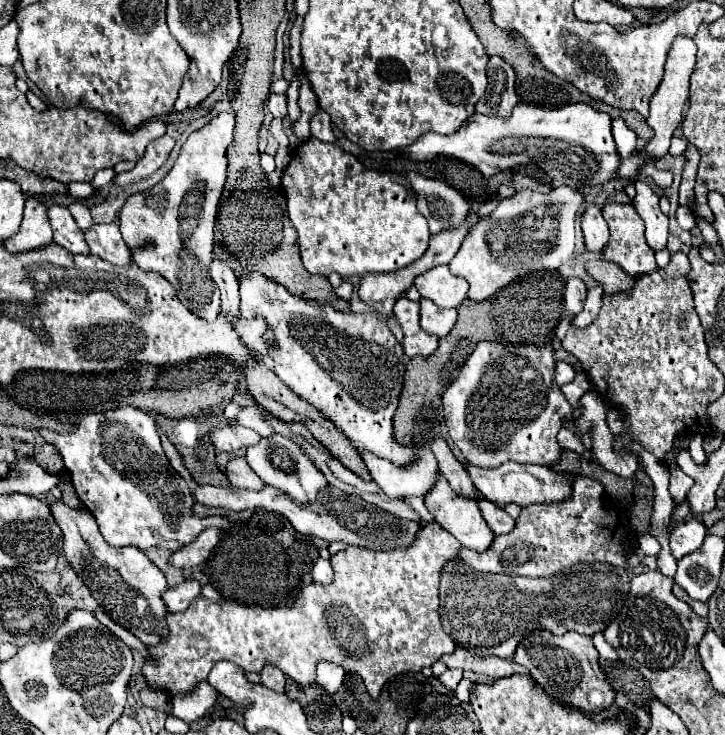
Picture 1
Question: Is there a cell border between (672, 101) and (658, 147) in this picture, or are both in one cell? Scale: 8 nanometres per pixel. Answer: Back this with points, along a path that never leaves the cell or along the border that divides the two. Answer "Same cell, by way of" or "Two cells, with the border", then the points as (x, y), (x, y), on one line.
Same cell, by way of (662, 110)

